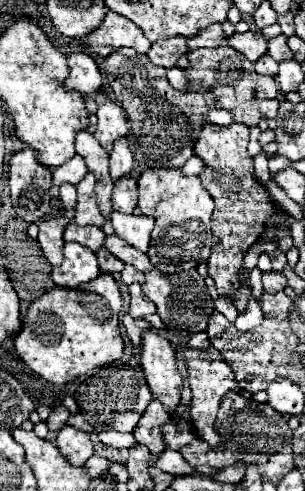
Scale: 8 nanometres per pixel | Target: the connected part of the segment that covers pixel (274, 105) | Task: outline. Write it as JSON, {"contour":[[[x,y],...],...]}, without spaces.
{"contour":[[[264,99],[262,103],[260,103],[260,111],[262,111],[262,115],[264,117],[276,117],[276,111],[278,111],[278,107],[280,107],[280,99]]]}

